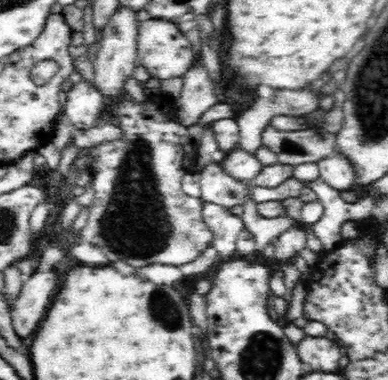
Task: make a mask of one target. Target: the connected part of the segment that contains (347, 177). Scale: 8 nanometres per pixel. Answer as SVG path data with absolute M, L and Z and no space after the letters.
M340 154L324 158L318 163L319 176L324 184L328 184L332 190L344 192L354 187L355 174L351 164Z

